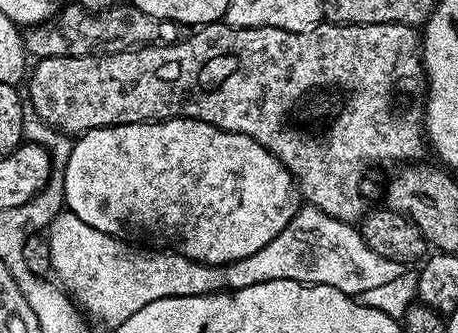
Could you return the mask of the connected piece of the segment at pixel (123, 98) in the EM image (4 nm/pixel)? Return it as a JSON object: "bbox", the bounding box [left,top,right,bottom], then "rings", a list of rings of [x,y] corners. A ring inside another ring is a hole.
{"bbox":[27,22,427,222],"rings":[[[218,22],[198,27],[190,31],[184,40],[174,44],[147,44],[144,48],[131,48],[119,54],[106,56],[68,56],[67,58],[43,58],[32,65],[27,76],[27,104],[36,119],[48,124],[59,132],[80,134],[91,128],[112,128],[116,124],[147,124],[158,120],[202,120],[235,134],[247,134],[255,138],[293,176],[297,190],[306,205],[331,214],[346,222],[357,222],[366,215],[365,196],[361,193],[361,183],[365,171],[376,164],[400,165],[402,162],[417,162],[427,152],[425,135],[425,65],[421,62],[421,41],[419,32],[411,24],[330,24],[322,22],[306,32],[292,32],[278,28],[232,28],[230,24]]]}

